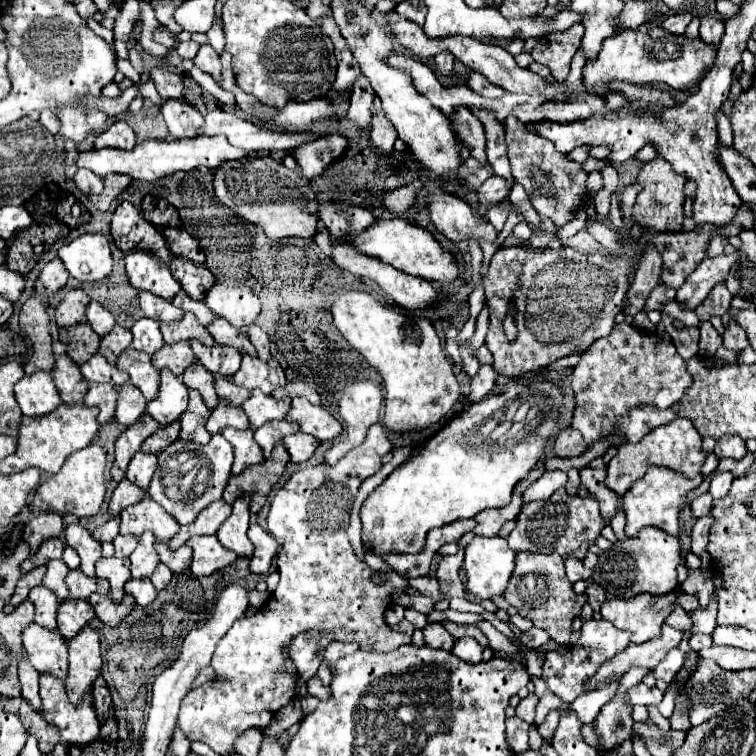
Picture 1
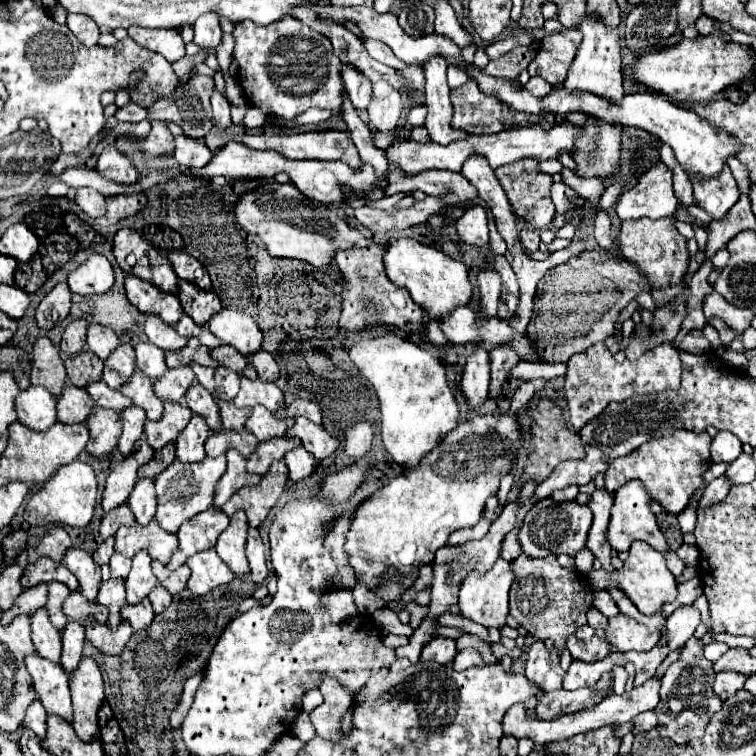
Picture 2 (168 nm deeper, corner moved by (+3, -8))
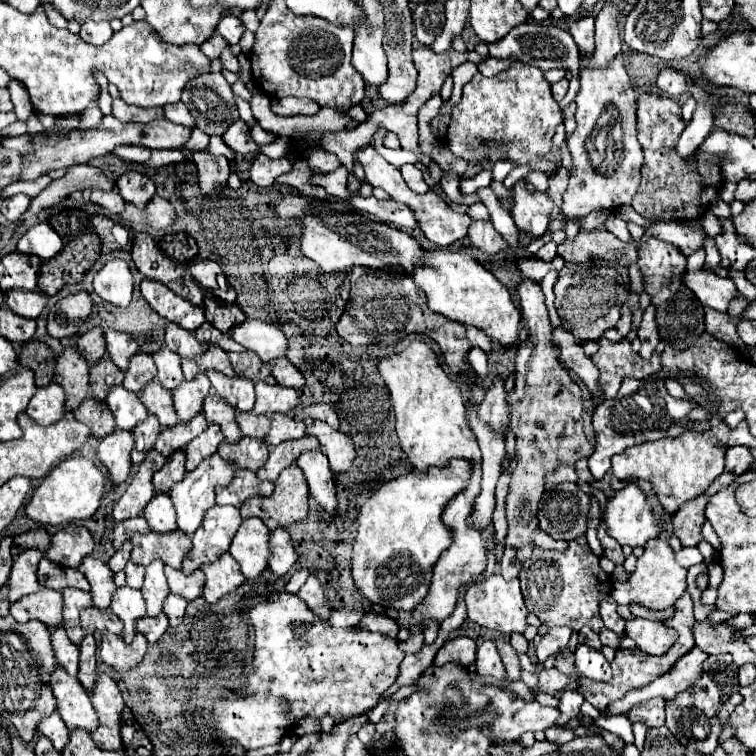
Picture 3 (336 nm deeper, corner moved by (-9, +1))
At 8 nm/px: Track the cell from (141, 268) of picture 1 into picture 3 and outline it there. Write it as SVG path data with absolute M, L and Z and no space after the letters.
M142 279L140 291L142 291L144 299L150 303L150 307L160 317L164 317L164 319L168 319L168 321L172 321L172 323L188 329L188 331L194 331L196 327L200 327L206 321L202 307L190 305L190 301L180 299L166 285Z

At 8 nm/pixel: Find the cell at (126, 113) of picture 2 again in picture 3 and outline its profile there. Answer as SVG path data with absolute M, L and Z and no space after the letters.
M180 101L180 103L174 103L174 105L164 105L162 111L164 111L164 117L166 117L168 121L172 121L172 123L182 123L182 125L186 125L186 127L194 125L194 119L190 117L188 107L186 107L182 101Z

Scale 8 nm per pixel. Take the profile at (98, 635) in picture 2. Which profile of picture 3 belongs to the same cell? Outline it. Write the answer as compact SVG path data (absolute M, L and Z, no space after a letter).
M102 633L100 639L100 657L106 665L112 665L116 671L128 671L138 665L146 653L148 641L144 641L142 633L136 633L132 643L126 643L122 637L114 633Z

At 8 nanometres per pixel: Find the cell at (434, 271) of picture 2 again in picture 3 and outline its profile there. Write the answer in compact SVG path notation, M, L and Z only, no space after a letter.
M436 249L426 251L430 255L430 265L422 265L414 269L414 283L418 289L422 289L428 297L428 307L452 321L474 325L478 329L484 329L484 333L504 347L518 345L518 331L522 329L520 311L512 303L510 291L476 259L472 259L464 251L448 251L448 249Z

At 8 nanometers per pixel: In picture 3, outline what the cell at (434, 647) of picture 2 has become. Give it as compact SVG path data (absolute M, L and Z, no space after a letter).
M456 637L442 645L442 649L436 653L434 665L444 665L448 661L456 661L464 667L472 665L476 659L476 643L470 637Z

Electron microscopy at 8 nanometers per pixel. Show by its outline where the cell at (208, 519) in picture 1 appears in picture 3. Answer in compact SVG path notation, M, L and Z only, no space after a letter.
M214 505L208 509L208 513L204 513L200 529L196 529L192 535L192 549L188 551L188 557L184 557L182 571L188 575L200 565L216 561L224 551L228 551L240 523L242 517L232 505Z

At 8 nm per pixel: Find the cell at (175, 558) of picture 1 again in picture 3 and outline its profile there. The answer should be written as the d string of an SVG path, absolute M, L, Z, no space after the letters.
M164 567L166 577L168 577L168 585L170 591L176 595L182 595L184 599L192 601L196 597L202 595L202 587L204 587L204 573L200 569L196 569L196 573L192 575L184 575L180 569L172 569L172 567Z

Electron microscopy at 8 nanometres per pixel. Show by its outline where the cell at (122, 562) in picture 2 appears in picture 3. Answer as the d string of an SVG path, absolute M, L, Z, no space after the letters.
M128 561L124 567L124 573L126 573L126 585L130 585L134 589L142 589L142 581L144 581L144 567L142 565Z

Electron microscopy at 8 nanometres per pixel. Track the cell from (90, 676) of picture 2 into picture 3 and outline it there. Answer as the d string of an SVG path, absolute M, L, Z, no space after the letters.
M98 673L94 689L90 691L90 701L100 717L96 733L92 733L94 743L100 749L122 749L120 713L124 709L124 701L116 681L106 673Z

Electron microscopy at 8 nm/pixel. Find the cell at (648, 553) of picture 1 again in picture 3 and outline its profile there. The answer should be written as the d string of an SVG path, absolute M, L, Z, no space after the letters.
M650 539L644 545L644 553L642 553L642 557L638 557L636 569L630 575L628 583L622 587L616 587L612 597L616 599L618 605L628 605L628 603L636 601L648 609L662 611L662 609L672 607L684 595L684 591L686 591L686 569L676 563L672 547L668 545L668 541Z

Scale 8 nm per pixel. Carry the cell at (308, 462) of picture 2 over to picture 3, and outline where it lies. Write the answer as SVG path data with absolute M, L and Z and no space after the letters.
M308 451L308 453L302 453L296 463L302 467L302 471L306 475L310 495L328 513L334 513L338 507L338 501L336 501L334 473L330 471L328 459L320 451Z

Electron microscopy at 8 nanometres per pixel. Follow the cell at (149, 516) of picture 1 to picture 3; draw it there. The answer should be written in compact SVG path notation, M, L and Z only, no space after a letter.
M134 533L132 535L132 561L140 565L148 565L152 559L162 559L166 565L180 569L182 557L192 547L192 541L186 533L152 533L146 535Z

